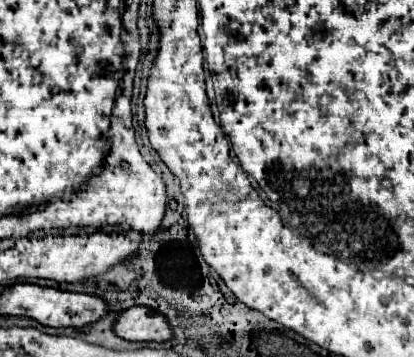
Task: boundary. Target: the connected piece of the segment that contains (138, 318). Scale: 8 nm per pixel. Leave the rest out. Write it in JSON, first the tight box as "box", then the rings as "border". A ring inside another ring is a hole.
{"box":[115,307,173,341],"border":[[[131,307],[117,317],[115,333],[127,341],[171,341],[173,329],[165,315],[149,307]]]}

